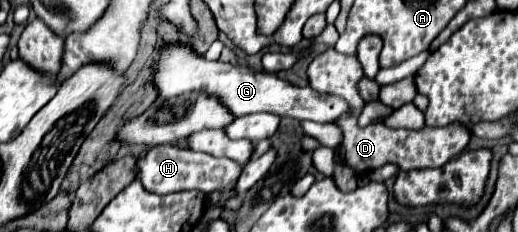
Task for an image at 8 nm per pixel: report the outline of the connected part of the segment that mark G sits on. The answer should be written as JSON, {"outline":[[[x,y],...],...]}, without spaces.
{"outline":[[[161,43],[153,61],[153,85],[157,85],[157,99],[169,99],[177,97],[181,93],[191,93],[191,91],[201,91],[205,95],[217,97],[221,105],[227,105],[227,109],[235,115],[249,115],[249,113],[275,113],[279,117],[291,117],[291,119],[309,119],[309,121],[319,121],[319,123],[333,123],[343,111],[347,111],[347,101],[335,95],[323,95],[313,91],[311,87],[295,87],[283,79],[279,79],[273,73],[263,73],[263,71],[253,71],[251,67],[241,67],[233,63],[223,63],[223,61],[209,61],[203,55],[199,55],[193,45],[189,43]]]}

